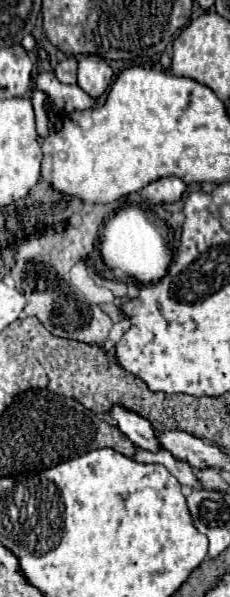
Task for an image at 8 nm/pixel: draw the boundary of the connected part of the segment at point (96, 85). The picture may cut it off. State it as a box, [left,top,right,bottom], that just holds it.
[77,56,113,98]

